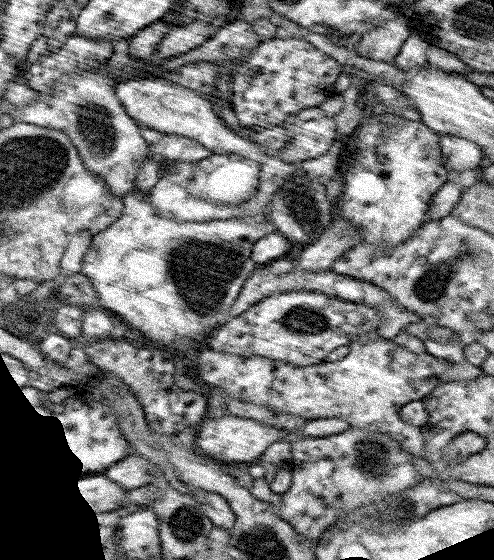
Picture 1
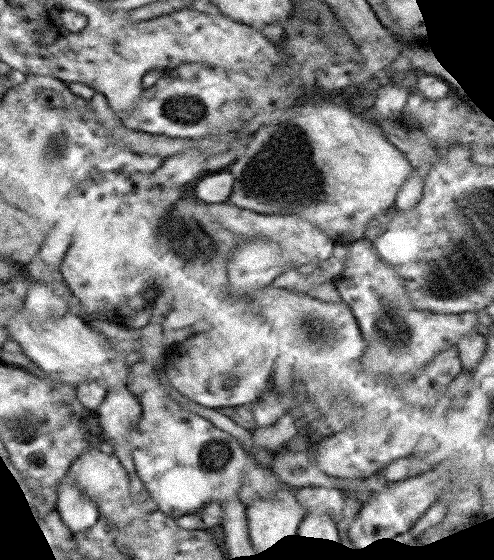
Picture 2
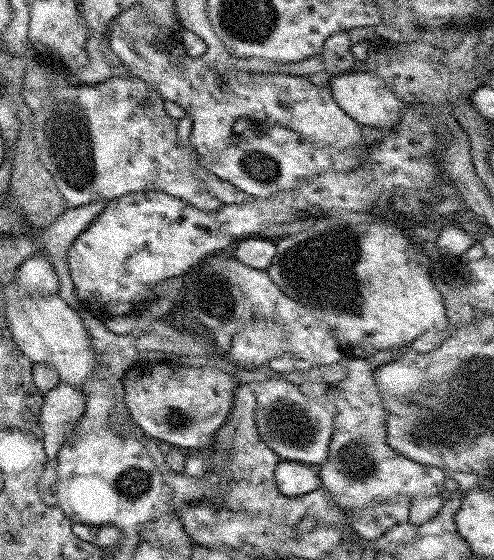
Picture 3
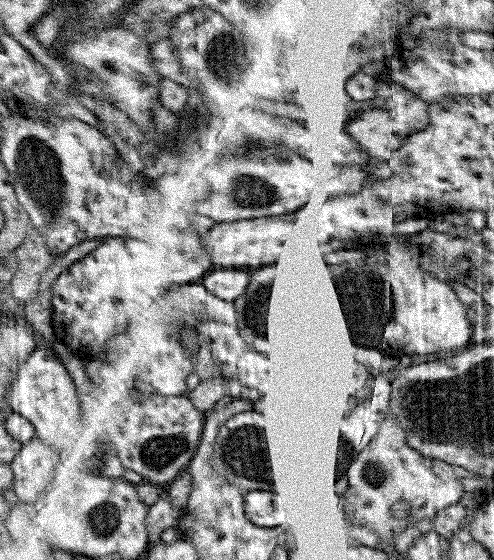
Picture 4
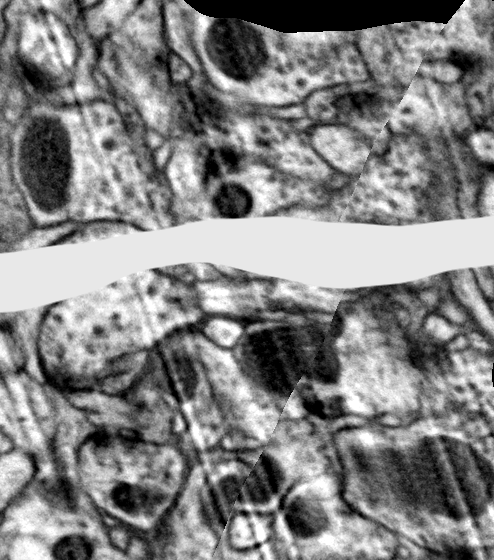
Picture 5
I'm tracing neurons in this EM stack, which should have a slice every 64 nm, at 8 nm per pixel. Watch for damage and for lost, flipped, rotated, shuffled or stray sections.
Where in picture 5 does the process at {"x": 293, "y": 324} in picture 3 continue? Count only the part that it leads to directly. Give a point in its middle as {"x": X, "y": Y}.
{"x": 258, "y": 418}

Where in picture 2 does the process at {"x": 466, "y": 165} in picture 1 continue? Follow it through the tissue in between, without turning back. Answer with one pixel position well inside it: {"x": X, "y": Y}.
{"x": 41, "y": 299}

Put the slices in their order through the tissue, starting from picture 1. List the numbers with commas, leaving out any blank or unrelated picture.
1, 2, 3, 5, 4

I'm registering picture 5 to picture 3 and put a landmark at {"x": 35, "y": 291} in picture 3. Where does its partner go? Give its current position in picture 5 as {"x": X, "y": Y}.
{"x": 1, "y": 361}

